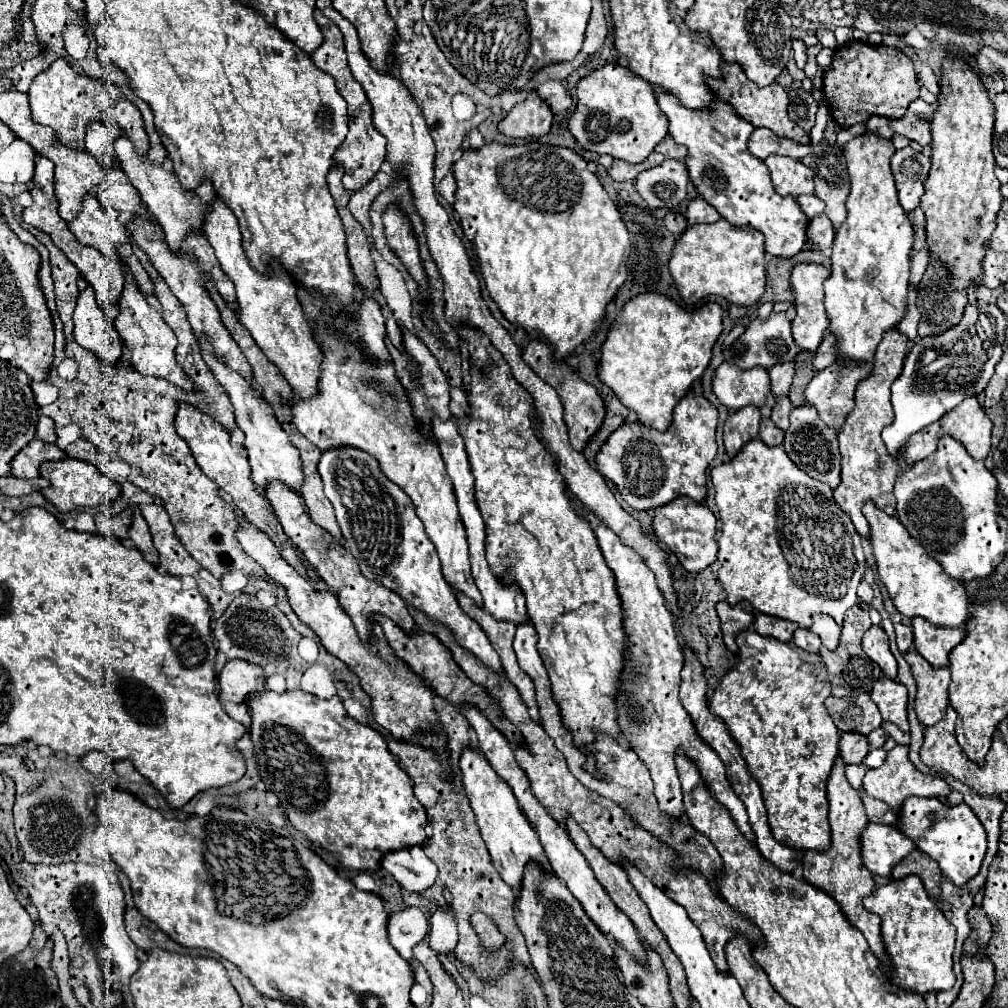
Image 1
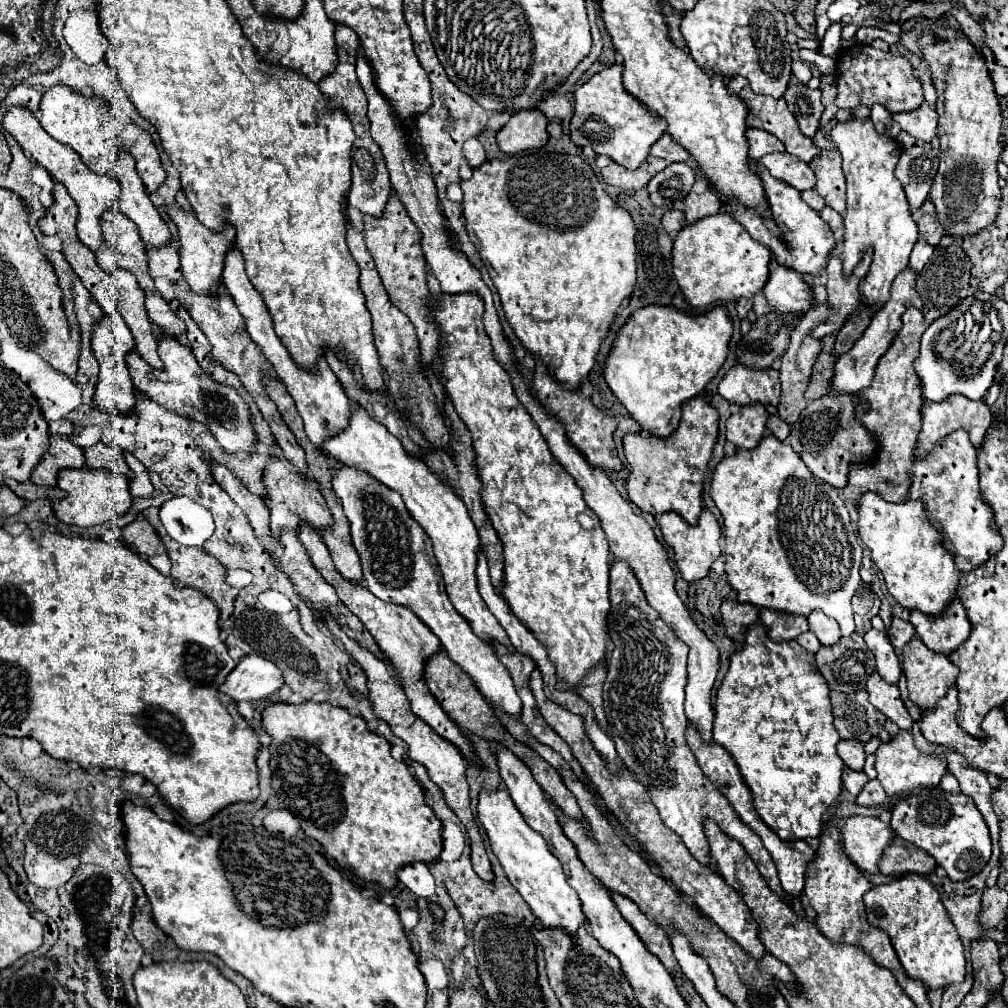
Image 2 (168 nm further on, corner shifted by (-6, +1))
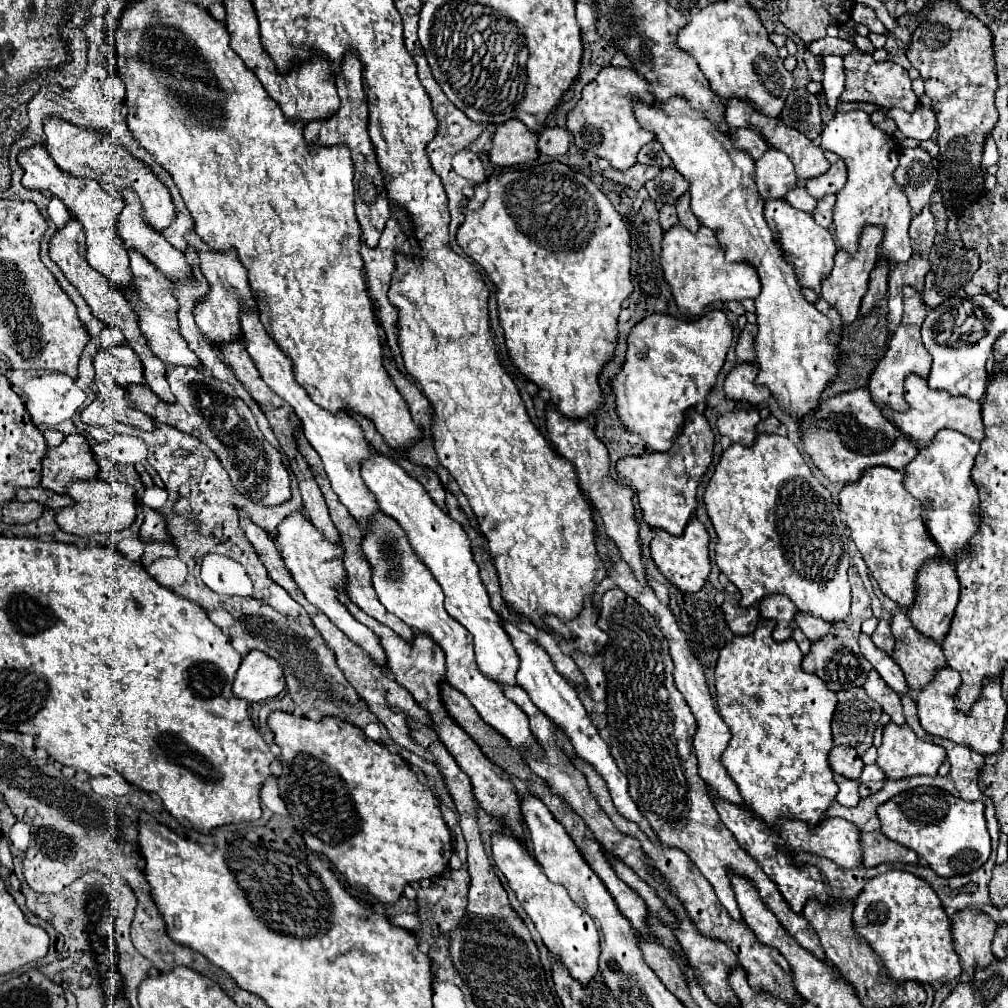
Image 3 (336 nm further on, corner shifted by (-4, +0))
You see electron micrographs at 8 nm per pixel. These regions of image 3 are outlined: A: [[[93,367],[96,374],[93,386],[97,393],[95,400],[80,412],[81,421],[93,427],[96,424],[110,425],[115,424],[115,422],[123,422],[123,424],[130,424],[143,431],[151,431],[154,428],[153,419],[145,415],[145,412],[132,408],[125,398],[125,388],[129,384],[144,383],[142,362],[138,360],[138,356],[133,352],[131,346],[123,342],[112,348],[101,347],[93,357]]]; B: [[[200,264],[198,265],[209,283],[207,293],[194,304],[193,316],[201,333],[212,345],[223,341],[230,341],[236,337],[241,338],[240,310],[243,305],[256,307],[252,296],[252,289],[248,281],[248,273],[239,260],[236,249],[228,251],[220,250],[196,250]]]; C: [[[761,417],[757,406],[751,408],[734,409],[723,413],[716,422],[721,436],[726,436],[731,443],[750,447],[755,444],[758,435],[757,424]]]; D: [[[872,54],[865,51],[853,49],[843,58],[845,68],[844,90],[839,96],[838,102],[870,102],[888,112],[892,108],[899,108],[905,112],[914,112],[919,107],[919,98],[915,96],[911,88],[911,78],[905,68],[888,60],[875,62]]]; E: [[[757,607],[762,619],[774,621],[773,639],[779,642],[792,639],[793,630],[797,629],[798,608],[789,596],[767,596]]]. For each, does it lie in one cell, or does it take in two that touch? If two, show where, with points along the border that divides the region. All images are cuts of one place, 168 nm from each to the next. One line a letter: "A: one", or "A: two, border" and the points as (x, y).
A: one
B: one
C: one
D: one
E: one

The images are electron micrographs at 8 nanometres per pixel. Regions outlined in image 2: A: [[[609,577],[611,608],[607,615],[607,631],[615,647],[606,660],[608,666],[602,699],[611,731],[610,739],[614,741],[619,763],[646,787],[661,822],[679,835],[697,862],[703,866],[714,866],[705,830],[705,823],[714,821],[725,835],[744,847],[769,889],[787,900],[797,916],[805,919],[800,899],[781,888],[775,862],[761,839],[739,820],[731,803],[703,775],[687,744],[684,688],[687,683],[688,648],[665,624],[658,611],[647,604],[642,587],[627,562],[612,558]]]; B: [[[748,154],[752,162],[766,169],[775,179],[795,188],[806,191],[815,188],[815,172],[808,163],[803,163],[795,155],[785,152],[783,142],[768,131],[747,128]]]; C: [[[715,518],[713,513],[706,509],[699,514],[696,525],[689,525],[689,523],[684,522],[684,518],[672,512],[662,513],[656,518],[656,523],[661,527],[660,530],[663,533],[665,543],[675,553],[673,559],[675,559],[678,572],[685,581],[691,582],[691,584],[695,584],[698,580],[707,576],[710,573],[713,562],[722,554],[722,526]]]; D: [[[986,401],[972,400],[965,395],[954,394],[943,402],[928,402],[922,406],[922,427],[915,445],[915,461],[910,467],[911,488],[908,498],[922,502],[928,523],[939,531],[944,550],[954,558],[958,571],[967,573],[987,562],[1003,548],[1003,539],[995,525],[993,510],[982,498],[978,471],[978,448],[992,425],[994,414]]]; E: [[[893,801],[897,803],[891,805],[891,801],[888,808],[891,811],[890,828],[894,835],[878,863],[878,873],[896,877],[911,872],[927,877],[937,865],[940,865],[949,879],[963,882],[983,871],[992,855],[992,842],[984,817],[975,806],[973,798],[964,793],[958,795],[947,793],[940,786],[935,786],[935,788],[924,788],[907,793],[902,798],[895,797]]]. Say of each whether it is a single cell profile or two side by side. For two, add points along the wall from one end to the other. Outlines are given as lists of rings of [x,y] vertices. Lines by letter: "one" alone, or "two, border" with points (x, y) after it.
A: one
B: two, border (784, 152), (770, 152), (756, 162)
C: one
D: two, border (977, 448), (968, 435), (958, 428), (945, 434), (923, 458), (915, 458)
E: two, border (894, 835), (896, 834), (922, 848), (937, 864)

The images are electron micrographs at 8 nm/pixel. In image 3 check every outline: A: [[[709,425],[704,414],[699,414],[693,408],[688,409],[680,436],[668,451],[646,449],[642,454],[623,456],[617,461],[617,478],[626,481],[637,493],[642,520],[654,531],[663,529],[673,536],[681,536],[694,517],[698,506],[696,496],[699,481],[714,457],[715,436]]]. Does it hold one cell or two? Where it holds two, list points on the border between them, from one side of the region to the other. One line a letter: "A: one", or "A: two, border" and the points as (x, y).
A: one

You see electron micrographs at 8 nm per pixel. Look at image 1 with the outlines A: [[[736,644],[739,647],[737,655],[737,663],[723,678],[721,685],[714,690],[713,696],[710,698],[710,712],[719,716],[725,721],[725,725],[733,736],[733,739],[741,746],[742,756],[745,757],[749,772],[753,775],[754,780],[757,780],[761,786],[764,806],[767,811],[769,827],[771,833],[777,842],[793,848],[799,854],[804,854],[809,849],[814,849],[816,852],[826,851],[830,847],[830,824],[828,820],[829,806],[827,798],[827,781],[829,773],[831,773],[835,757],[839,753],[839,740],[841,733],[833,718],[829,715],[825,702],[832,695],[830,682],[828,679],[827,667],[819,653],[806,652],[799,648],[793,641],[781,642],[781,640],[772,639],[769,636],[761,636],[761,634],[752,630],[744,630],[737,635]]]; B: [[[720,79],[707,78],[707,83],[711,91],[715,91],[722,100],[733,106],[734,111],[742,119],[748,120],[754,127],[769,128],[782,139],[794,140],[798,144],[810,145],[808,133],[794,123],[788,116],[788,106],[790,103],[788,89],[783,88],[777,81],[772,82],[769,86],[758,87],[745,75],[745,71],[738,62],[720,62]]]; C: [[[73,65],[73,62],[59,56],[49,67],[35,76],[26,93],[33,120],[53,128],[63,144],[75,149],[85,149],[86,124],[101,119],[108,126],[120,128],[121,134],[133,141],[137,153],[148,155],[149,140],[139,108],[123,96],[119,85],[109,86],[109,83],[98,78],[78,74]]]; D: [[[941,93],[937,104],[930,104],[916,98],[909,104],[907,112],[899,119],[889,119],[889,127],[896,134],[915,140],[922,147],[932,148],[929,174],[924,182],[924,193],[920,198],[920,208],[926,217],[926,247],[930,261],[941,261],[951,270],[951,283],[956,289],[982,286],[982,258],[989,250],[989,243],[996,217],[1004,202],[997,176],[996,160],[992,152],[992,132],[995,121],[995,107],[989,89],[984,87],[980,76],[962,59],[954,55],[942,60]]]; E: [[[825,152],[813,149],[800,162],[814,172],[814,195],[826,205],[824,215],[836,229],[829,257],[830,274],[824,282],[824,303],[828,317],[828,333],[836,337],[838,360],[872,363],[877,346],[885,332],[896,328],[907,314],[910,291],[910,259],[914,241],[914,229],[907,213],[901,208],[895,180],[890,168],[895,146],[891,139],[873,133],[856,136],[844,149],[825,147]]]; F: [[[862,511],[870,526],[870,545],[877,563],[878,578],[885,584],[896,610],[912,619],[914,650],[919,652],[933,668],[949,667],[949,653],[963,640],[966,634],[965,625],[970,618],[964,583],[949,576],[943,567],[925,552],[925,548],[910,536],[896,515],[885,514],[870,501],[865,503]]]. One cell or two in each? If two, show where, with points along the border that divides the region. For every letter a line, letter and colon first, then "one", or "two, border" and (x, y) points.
A: one
B: one
C: one
D: two, border (937, 104), (930, 121), (930, 145)
E: two, border (843, 150), (849, 180), (849, 193), (845, 200), (846, 218), (836, 229)
F: two, border (911, 618), (920, 616), (938, 625), (964, 629)

